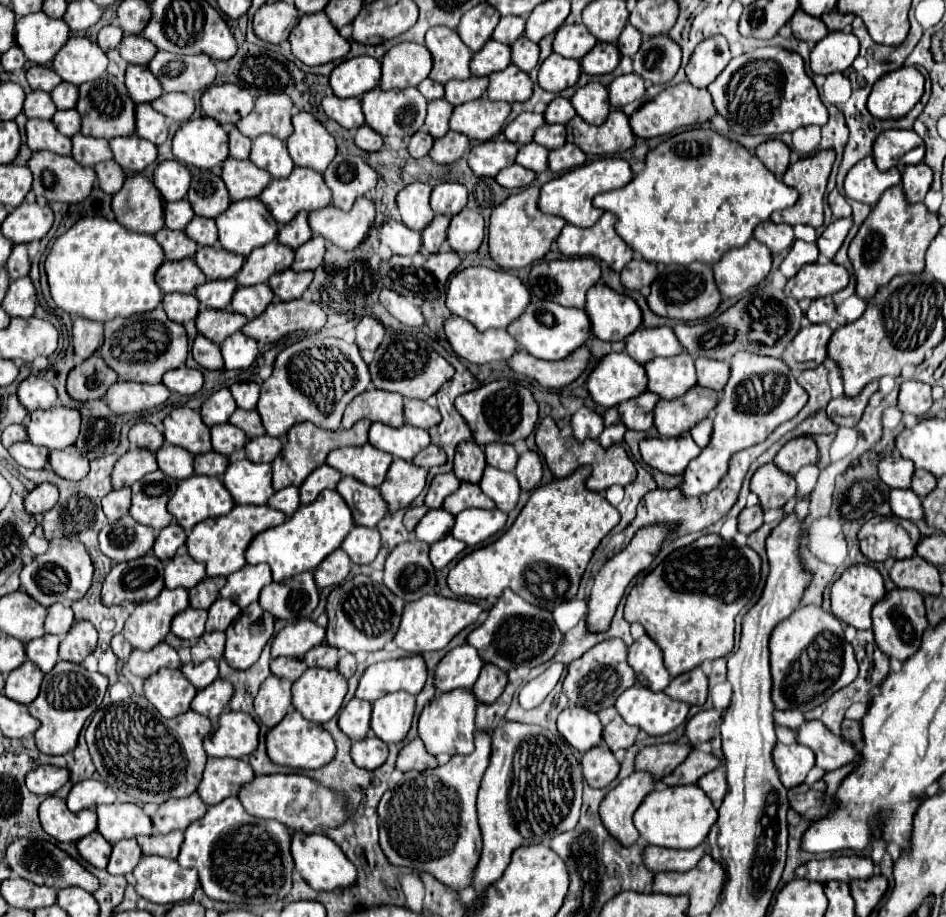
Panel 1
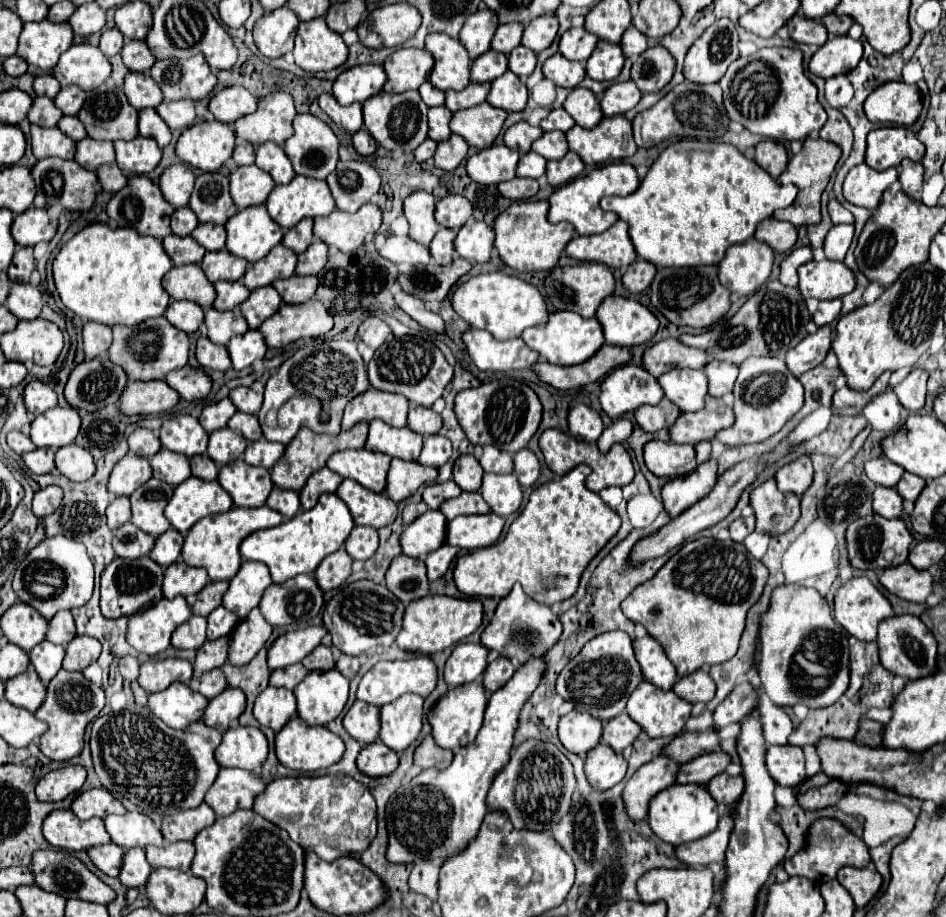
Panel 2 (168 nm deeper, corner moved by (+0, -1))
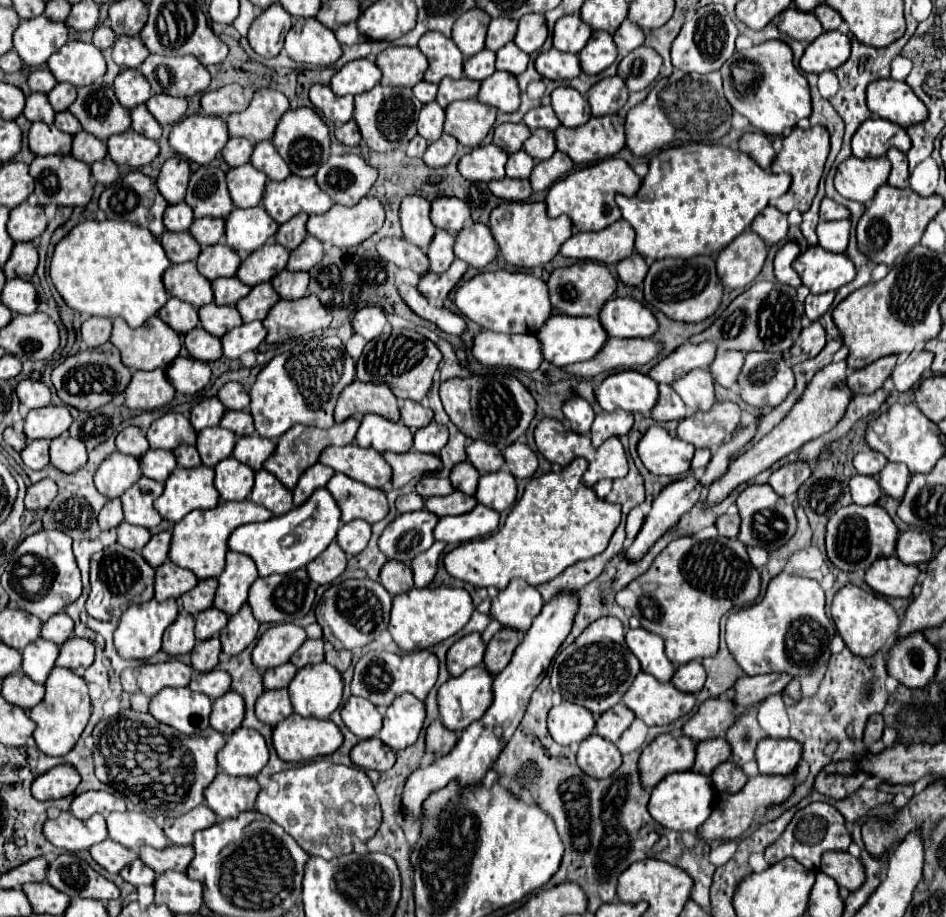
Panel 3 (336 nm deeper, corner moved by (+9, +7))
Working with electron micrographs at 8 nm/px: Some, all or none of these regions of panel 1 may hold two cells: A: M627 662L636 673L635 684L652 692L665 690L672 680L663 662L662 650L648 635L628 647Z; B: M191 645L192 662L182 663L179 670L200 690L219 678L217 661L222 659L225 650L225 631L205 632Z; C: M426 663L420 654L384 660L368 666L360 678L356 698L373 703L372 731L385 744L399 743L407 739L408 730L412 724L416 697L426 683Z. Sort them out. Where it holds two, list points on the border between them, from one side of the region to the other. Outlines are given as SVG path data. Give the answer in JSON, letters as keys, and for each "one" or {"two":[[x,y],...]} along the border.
{"A":"one","B":{"two":[[216,661],[212,658],[207,658],[199,663],[192,663]]},"C":{"two":[[414,695],[404,690],[396,690],[381,695],[372,702]]}}

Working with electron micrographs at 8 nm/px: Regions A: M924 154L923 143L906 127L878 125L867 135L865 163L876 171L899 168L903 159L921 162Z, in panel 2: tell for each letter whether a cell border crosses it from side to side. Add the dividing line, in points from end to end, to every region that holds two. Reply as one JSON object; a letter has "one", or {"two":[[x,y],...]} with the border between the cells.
{"A":"one"}

